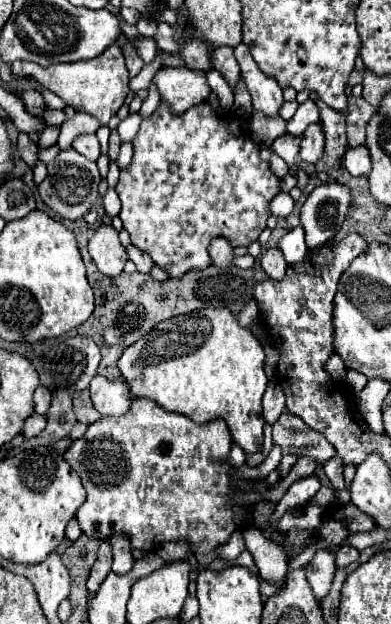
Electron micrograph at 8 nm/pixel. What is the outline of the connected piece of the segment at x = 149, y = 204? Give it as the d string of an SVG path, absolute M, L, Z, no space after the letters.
M160 103L152 117L142 121L132 145L134 159L128 169L120 171L116 185L116 193L122 201L120 219L132 243L150 255L170 277L180 279L192 269L206 269L210 265L208 243L214 237L226 237L232 247L248 247L266 229L270 201L280 191L282 181L270 171L268 163L260 161L260 149L250 139L246 121L242 123L232 115L220 115L208 103L200 103L182 115L174 115Z

